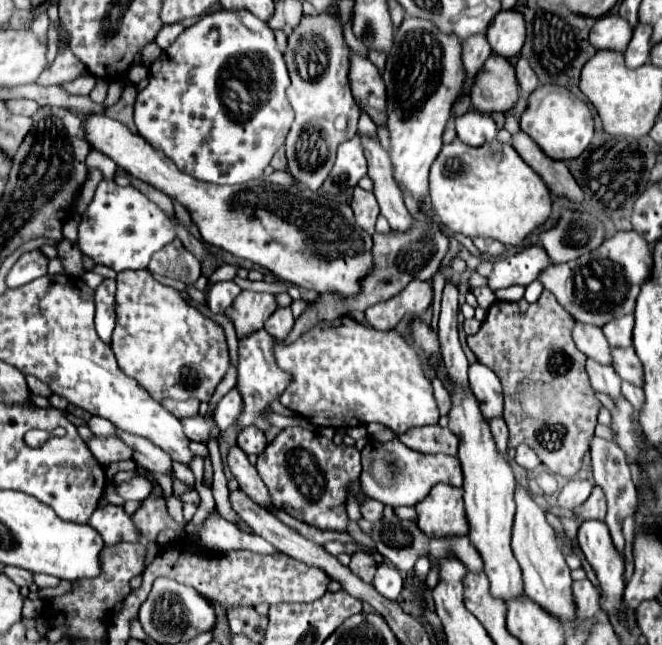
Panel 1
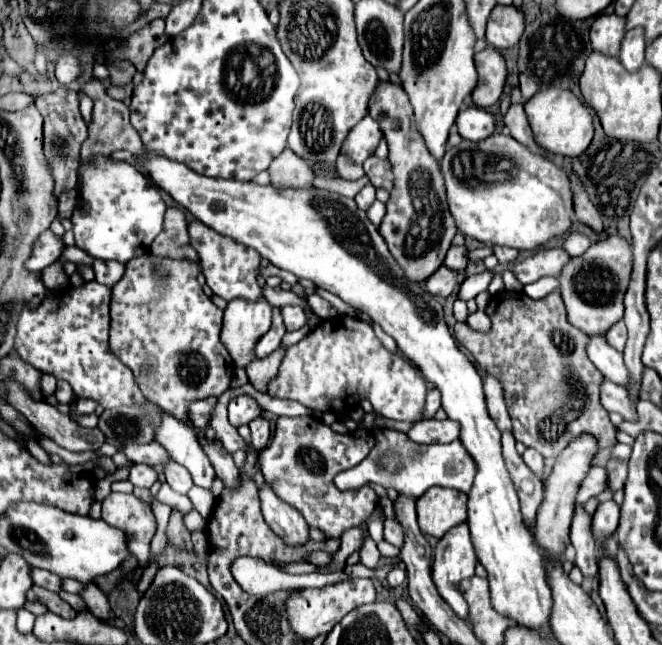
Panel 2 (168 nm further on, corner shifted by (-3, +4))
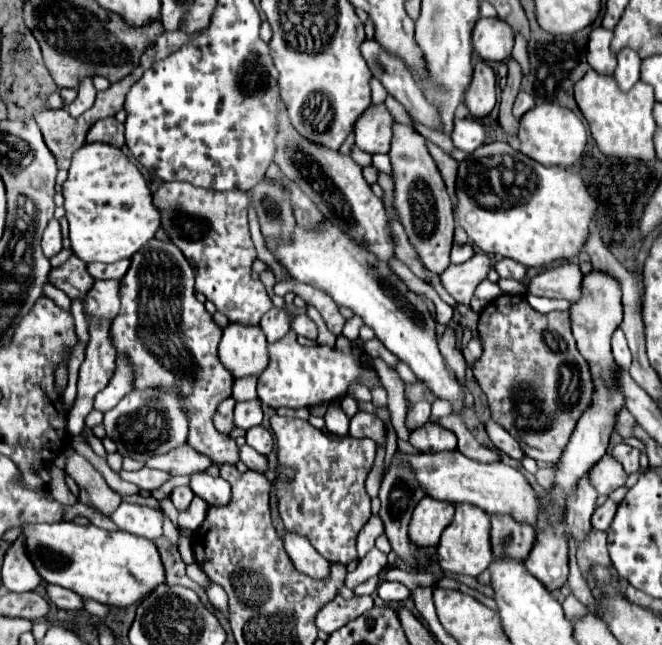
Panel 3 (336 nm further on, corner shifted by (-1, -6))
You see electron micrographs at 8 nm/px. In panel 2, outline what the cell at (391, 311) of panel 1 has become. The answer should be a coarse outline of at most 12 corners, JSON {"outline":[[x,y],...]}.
{"outline":[[440,266],[426,290],[434,296],[450,296],[466,280],[466,270]]}

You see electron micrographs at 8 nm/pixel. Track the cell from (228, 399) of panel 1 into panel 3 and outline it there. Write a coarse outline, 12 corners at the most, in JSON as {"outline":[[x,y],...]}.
{"outline":[[260,400],[238,402],[234,426],[248,430],[262,424]]}

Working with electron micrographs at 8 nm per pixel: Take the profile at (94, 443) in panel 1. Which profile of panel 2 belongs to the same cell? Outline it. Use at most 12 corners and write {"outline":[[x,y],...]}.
{"outline":[[158,442],[126,444],[132,462],[162,466],[170,460]]}

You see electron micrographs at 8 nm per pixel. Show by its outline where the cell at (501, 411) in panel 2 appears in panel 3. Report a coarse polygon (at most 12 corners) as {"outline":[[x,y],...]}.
{"outline":[[494,420],[486,422],[492,444],[514,460],[524,456],[518,440]]}

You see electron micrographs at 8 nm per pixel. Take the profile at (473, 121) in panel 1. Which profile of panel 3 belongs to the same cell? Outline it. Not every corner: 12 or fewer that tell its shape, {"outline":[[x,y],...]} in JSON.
{"outline":[[476,120],[454,122],[452,142],[466,154],[484,144],[486,132]]}

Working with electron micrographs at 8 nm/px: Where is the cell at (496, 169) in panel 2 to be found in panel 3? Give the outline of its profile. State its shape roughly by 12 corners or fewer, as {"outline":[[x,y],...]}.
{"outline":[[506,142],[458,164],[456,218],[484,254],[574,258],[578,174]]}

